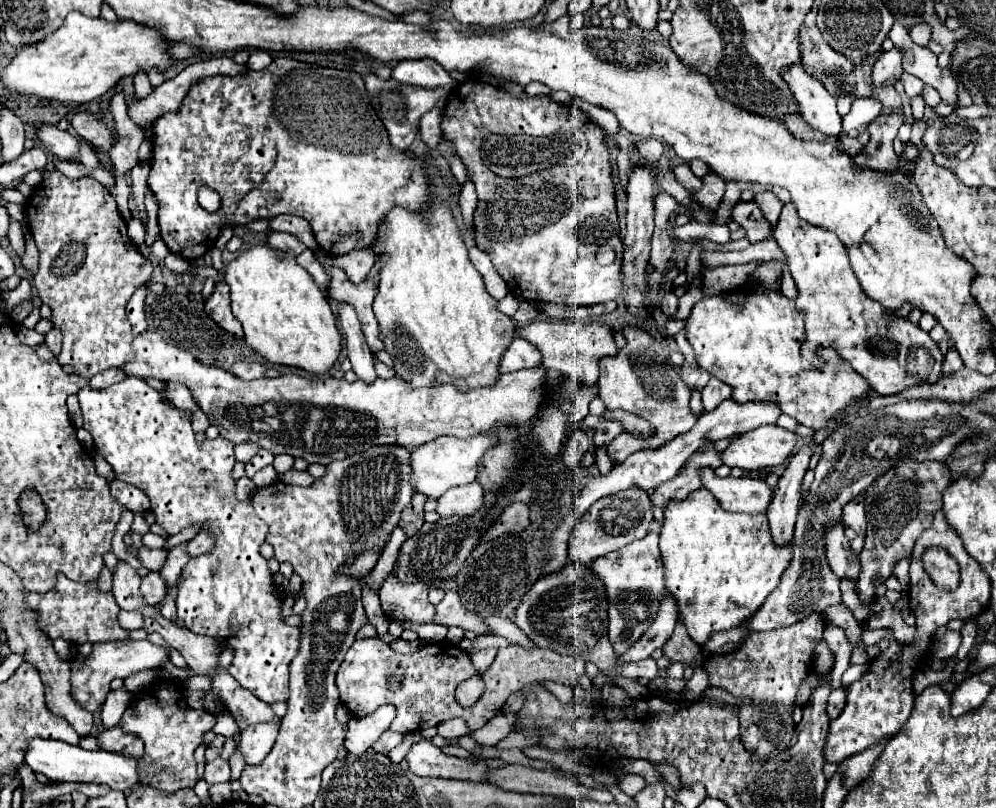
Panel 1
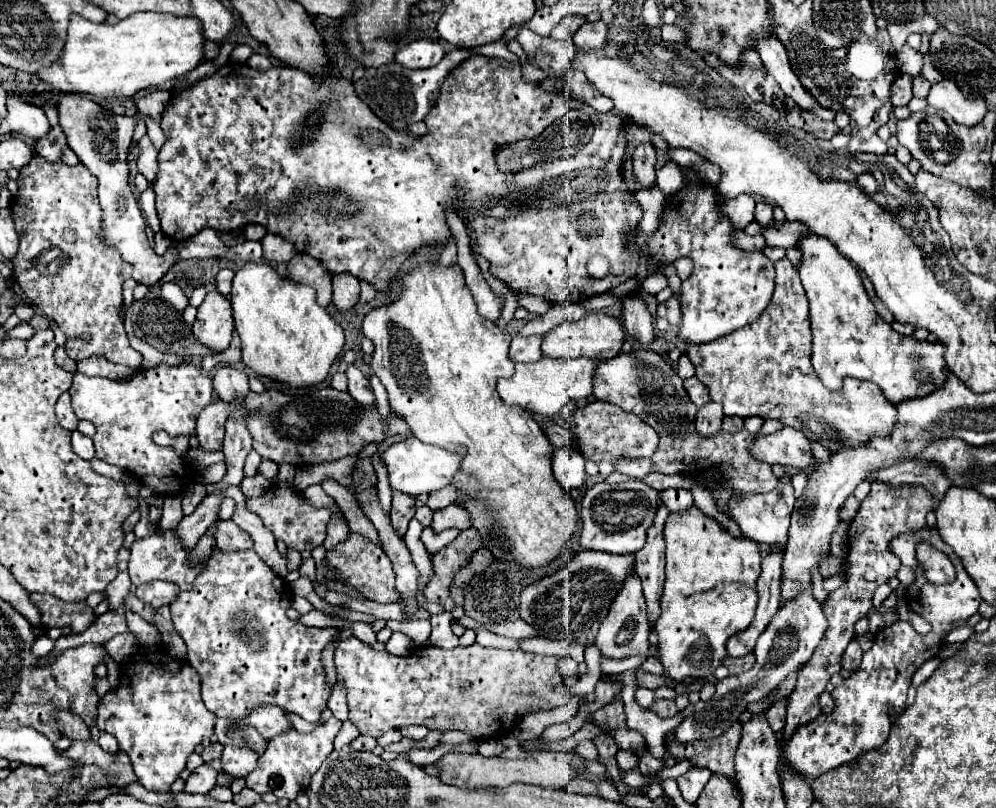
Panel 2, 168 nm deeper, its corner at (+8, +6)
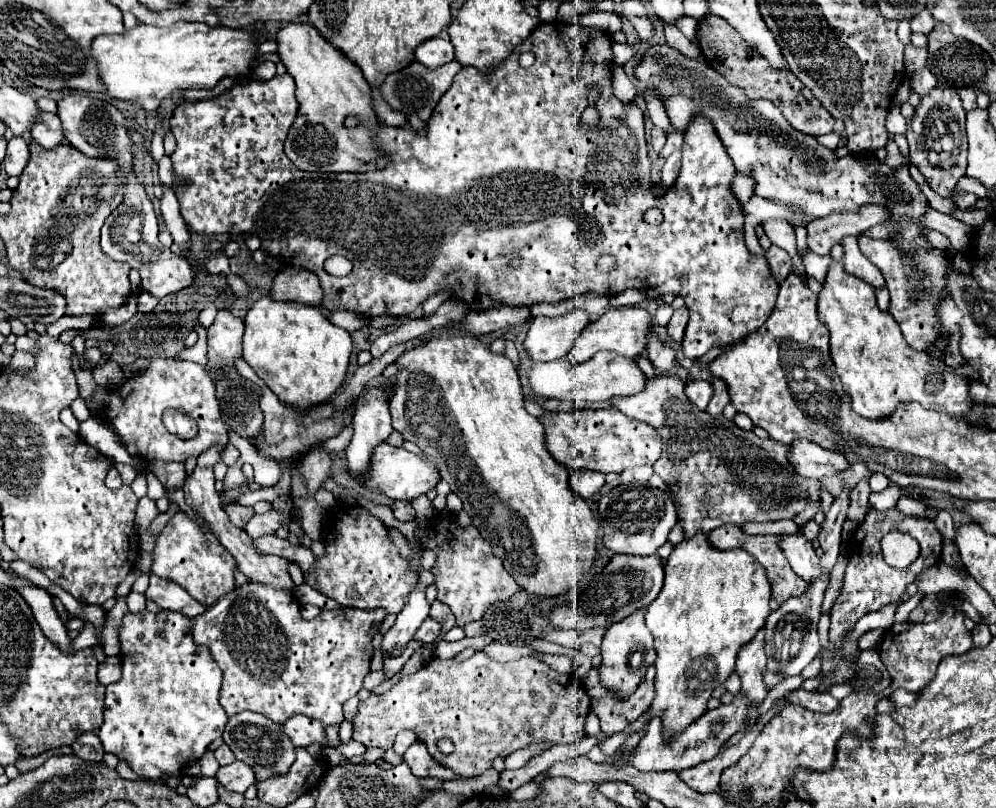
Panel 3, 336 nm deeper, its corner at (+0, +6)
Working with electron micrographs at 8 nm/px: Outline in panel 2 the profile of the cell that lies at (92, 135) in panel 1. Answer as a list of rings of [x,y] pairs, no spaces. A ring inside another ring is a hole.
[[[63,95],[59,99],[57,113],[59,113],[59,125],[67,137],[67,145],[75,151],[79,161],[87,165],[99,179],[99,205],[103,211],[101,231],[99,231],[101,241],[109,247],[115,247],[121,253],[121,259],[133,267],[131,277],[137,283],[147,287],[159,283],[163,275],[171,269],[171,253],[157,255],[151,249],[145,233],[147,223],[129,187],[127,153],[133,137],[135,117],[115,115],[83,95]]]

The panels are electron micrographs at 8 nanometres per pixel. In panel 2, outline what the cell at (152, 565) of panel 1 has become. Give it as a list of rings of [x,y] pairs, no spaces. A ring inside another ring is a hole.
[[[169,529],[165,533],[153,533],[153,535],[145,537],[145,539],[135,539],[135,543],[131,547],[129,575],[131,575],[133,585],[141,585],[141,583],[161,579],[161,581],[169,581],[169,583],[179,585],[183,591],[189,591],[193,587],[195,577],[201,573],[205,563],[207,563],[207,559],[193,565],[191,563],[191,551],[183,549],[181,539],[177,537],[177,529]]]

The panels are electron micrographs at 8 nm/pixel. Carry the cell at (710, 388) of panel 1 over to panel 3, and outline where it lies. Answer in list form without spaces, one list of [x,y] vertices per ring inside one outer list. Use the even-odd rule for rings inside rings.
[[[693,379],[687,383],[685,387],[685,395],[699,407],[699,409],[707,409],[707,403],[713,397],[713,385],[709,385],[709,381],[703,379]]]

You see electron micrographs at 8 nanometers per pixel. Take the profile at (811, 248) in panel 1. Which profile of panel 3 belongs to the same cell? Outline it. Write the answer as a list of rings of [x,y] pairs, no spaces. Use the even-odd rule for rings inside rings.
[[[831,261],[831,265],[829,265],[827,277],[825,277],[823,287],[819,291],[817,317],[829,329],[831,357],[833,357],[837,375],[843,381],[845,393],[853,399],[853,411],[859,413],[861,417],[877,419],[877,417],[891,415],[899,401],[917,401],[925,409],[935,409],[935,411],[955,415],[955,417],[961,417],[969,409],[969,405],[971,405],[969,381],[967,381],[969,379],[969,365],[949,367],[941,359],[933,357],[931,353],[917,351],[917,349],[909,347],[905,337],[901,337],[901,329],[893,321],[893,315],[889,315],[877,307],[875,287],[871,287],[863,279],[847,273],[841,261]]]

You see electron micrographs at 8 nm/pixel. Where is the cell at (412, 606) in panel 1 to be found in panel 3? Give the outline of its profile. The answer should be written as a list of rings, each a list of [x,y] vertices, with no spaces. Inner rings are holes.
[[[341,505],[325,519],[323,543],[327,553],[317,559],[315,573],[319,593],[339,601],[345,607],[375,609],[383,607],[387,613],[397,615],[417,579],[407,569],[395,545],[387,537],[387,527],[361,505]]]

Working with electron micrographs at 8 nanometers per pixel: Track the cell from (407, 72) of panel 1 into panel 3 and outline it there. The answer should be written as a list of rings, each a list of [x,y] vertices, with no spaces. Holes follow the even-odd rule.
[[[439,37],[427,39],[425,43],[421,43],[415,49],[415,61],[419,61],[421,65],[425,65],[429,69],[437,69],[437,67],[441,67],[453,59],[455,59],[453,45],[445,39],[439,39]]]

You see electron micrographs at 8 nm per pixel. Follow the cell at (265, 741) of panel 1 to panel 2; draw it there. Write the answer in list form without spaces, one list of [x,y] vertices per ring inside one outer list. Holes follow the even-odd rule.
[[[227,745],[221,757],[221,771],[231,775],[233,779],[245,779],[257,765],[259,755],[251,749],[237,749],[233,745]]]

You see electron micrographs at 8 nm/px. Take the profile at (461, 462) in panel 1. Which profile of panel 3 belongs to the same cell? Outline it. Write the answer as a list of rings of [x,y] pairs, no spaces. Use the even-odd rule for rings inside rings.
[[[381,443],[371,457],[371,469],[369,469],[369,485],[377,485],[389,499],[403,499],[411,501],[419,495],[425,495],[427,491],[435,489],[441,479],[439,469],[435,463],[425,455],[415,455],[403,447],[391,447],[387,443]]]

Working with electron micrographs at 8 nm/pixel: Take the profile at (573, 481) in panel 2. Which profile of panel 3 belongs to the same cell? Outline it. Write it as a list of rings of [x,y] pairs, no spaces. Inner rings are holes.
[[[577,469],[577,471],[571,471],[571,481],[569,483],[583,499],[589,499],[591,495],[595,495],[603,487],[605,475],[603,473],[593,473],[589,469]]]

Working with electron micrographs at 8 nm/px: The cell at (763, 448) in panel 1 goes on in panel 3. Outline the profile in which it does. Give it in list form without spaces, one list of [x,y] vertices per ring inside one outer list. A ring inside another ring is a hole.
[[[797,439],[789,445],[789,463],[797,469],[797,473],[813,479],[831,477],[851,465],[841,453],[823,449],[815,441],[805,439]]]

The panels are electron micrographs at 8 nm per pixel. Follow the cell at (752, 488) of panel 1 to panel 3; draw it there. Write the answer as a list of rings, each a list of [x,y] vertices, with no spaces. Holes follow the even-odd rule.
[[[801,531],[793,535],[783,535],[781,537],[781,551],[785,557],[791,561],[793,571],[807,583],[811,583],[813,577],[821,573],[819,569],[819,557],[815,555],[815,549],[809,539]]]

